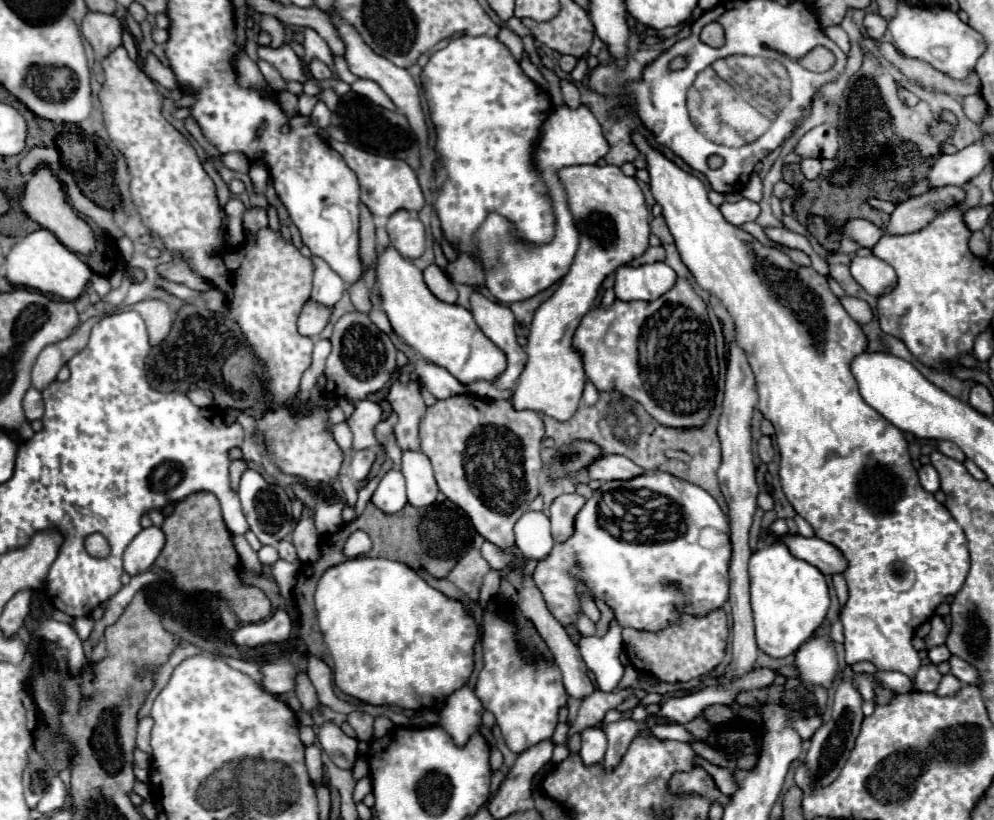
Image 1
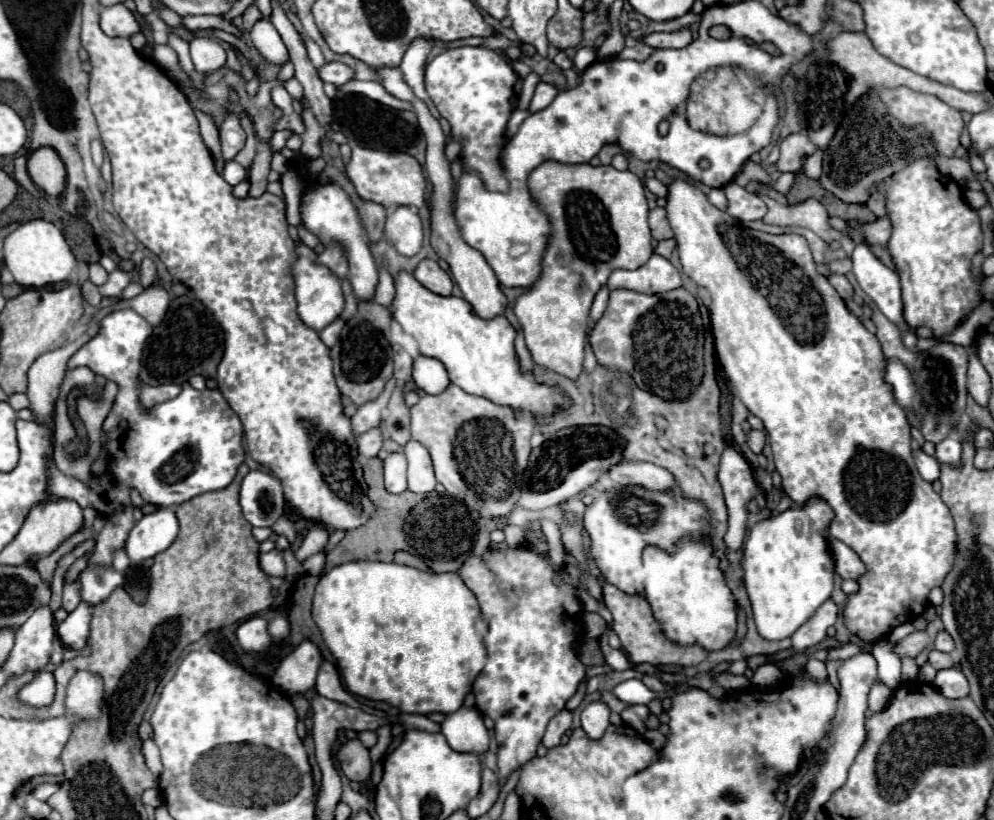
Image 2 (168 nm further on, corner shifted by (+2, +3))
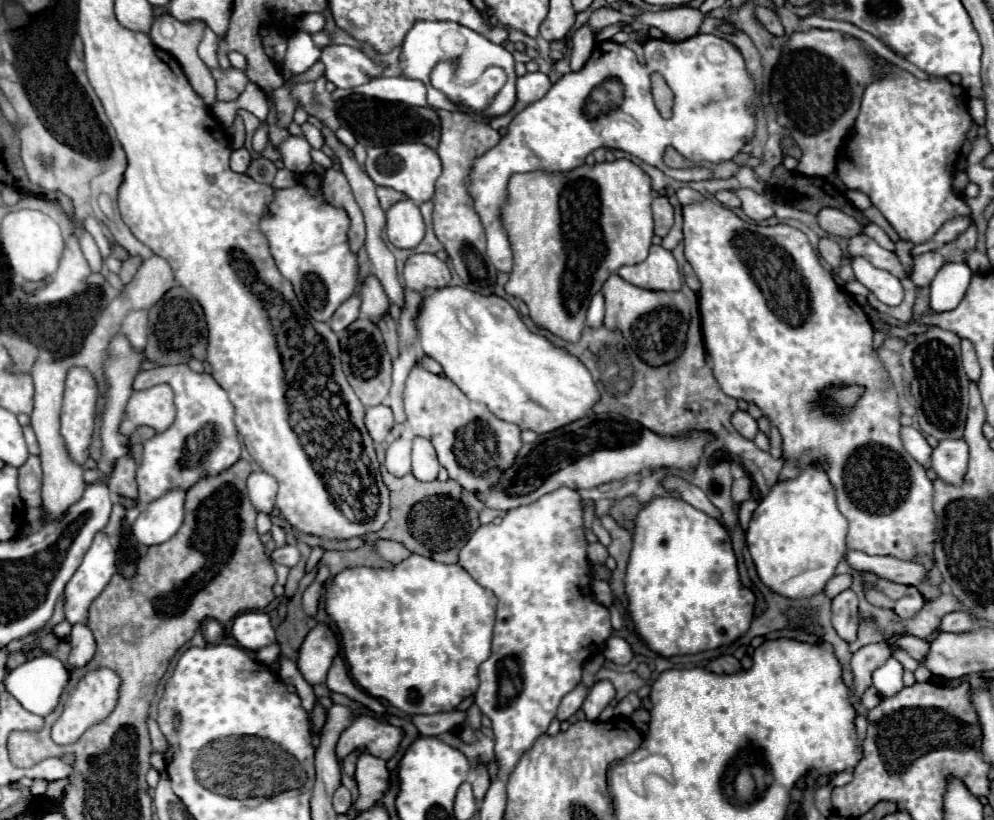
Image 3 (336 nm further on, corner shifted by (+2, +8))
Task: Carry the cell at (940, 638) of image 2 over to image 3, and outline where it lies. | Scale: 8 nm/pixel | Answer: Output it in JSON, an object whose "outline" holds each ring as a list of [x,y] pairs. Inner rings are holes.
{"outline":[[[950,612],[942,618],[938,626],[938,632],[954,632],[954,634],[962,634],[970,630],[974,630],[974,622],[966,612]]]}

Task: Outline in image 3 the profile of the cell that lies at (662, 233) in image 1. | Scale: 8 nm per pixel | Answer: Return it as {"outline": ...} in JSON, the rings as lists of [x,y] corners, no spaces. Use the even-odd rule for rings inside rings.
{"outline":[[[658,196],[652,202],[652,214],[654,214],[654,232],[656,236],[664,238],[668,234],[668,230],[674,224],[674,208],[668,202],[666,196]]]}

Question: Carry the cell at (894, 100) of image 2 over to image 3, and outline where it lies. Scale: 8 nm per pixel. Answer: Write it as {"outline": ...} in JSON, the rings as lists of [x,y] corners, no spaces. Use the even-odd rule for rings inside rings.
{"outline":[[[894,66],[890,76],[880,76],[864,90],[852,136],[842,146],[836,166],[846,188],[868,194],[900,240],[908,240],[914,246],[930,242],[948,220],[958,216],[970,218],[968,228],[956,240],[934,250],[946,264],[966,262],[978,240],[972,210],[952,188],[952,164],[959,158],[970,124],[966,90],[960,84],[952,84],[950,94],[950,82],[918,80]]]}

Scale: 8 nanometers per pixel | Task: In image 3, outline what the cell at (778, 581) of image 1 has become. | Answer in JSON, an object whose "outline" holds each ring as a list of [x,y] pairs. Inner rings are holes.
{"outline":[[[806,466],[794,480],[778,482],[768,496],[758,504],[746,532],[746,544],[754,560],[758,578],[776,594],[784,598],[812,598],[820,594],[826,582],[834,576],[834,568],[846,554],[848,522],[836,508],[834,488],[824,472],[824,466]]]}

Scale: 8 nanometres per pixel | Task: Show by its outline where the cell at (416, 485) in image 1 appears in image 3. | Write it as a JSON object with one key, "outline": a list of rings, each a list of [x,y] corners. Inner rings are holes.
{"outline":[[[414,438],[412,444],[412,476],[420,482],[436,480],[440,470],[436,450],[426,438]]]}

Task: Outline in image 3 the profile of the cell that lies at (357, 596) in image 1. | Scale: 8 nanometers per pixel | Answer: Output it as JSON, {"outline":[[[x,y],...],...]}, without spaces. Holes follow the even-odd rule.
{"outline":[[[412,554],[410,558],[406,558],[404,562],[392,566],[392,568],[368,568],[368,566],[344,568],[326,586],[324,608],[326,608],[326,614],[330,616],[330,620],[334,622],[336,630],[340,634],[342,650],[344,650],[344,656],[346,656],[346,662],[348,662],[348,668],[350,668],[350,674],[354,678],[354,682],[362,690],[366,690],[370,696],[388,700],[394,708],[402,710],[404,714],[436,714],[436,712],[450,712],[450,710],[454,710],[464,698],[468,698],[468,696],[472,696],[476,692],[476,688],[478,688],[478,666],[490,656],[488,636],[492,640],[496,598],[492,598],[490,592],[486,592],[480,584],[476,584],[472,580],[472,576],[464,568],[460,568],[458,564],[440,564],[440,562],[434,562],[430,558]],[[410,692],[416,694],[414,700],[418,700],[418,702],[410,702]]]}

